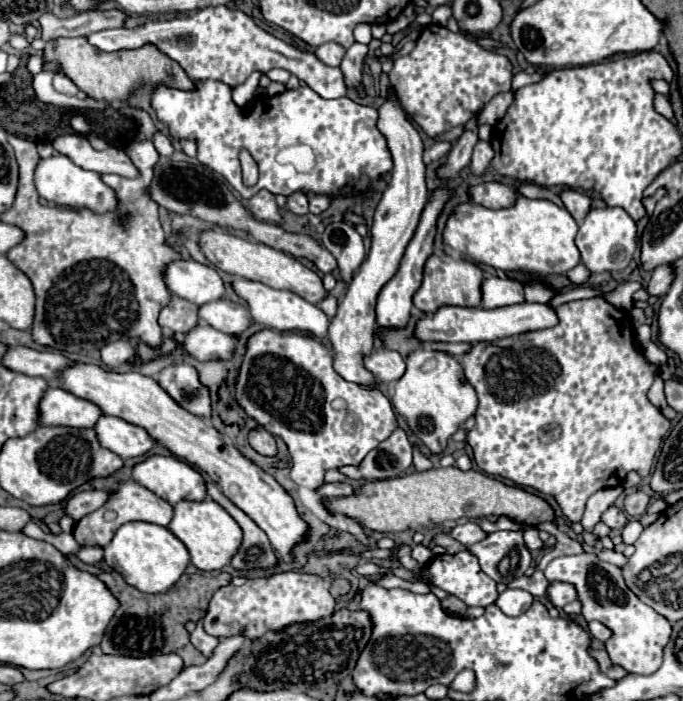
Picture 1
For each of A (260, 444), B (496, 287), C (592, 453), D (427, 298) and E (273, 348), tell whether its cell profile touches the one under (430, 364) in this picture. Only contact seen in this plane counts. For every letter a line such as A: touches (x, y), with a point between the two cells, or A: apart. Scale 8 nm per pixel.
A: apart
B: apart
C: touches (471, 385)
D: apart
E: touches (392, 405)

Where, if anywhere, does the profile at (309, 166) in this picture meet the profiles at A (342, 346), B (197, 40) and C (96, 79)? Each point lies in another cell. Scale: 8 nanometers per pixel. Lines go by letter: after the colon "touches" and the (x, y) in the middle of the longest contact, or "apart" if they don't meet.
A: touches (386, 142)
B: touches (319, 94)
C: touches (175, 88)

